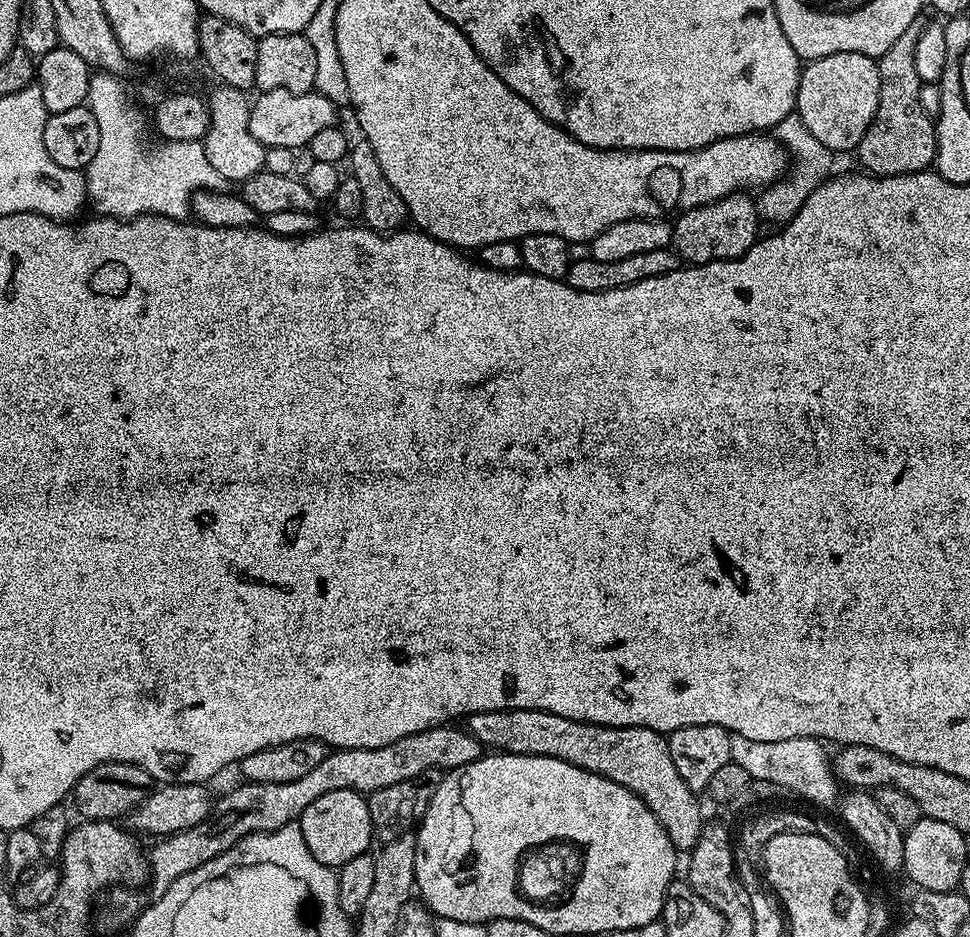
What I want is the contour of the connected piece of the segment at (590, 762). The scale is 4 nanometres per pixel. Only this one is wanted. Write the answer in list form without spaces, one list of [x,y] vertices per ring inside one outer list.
[[[501,708],[499,712],[476,712],[467,717],[466,730],[485,749],[514,756],[553,756],[598,774],[633,792],[658,818],[662,830],[678,850],[690,850],[702,834],[706,817],[700,813],[697,793],[682,782],[682,774],[670,758],[670,746],[661,733],[642,726],[585,724],[540,708]]]

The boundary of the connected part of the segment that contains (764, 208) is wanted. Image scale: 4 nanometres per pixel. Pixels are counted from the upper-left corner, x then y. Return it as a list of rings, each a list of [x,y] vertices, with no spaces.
[[[795,111],[775,125],[772,129],[772,135],[787,149],[790,171],[781,180],[767,186],[757,195],[755,199],[756,213],[761,221],[766,220],[776,224],[775,226],[782,226],[788,223],[789,220],[795,219],[798,210],[805,204],[806,198],[811,195],[813,189],[820,186],[823,178],[829,175],[828,170],[832,166],[834,156],[831,149],[824,146],[806,128],[801,116]]]

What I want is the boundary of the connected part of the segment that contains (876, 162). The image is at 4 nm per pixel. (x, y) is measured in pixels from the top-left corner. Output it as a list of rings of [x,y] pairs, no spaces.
[[[918,18],[894,41],[894,46],[878,58],[880,66],[880,93],[878,110],[862,134],[862,142],[854,150],[865,173],[876,178],[907,178],[911,172],[931,169],[936,155],[936,126],[920,101],[922,85],[918,70],[914,70],[914,49],[922,34],[925,21]]]

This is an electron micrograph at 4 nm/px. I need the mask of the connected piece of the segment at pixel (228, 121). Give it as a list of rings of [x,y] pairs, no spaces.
[[[216,86],[212,93],[207,93],[208,113],[210,126],[202,141],[206,150],[206,158],[210,158],[210,166],[222,174],[225,182],[243,182],[254,174],[265,171],[264,155],[266,149],[254,134],[250,134],[250,110],[252,109],[249,97],[239,88]]]

